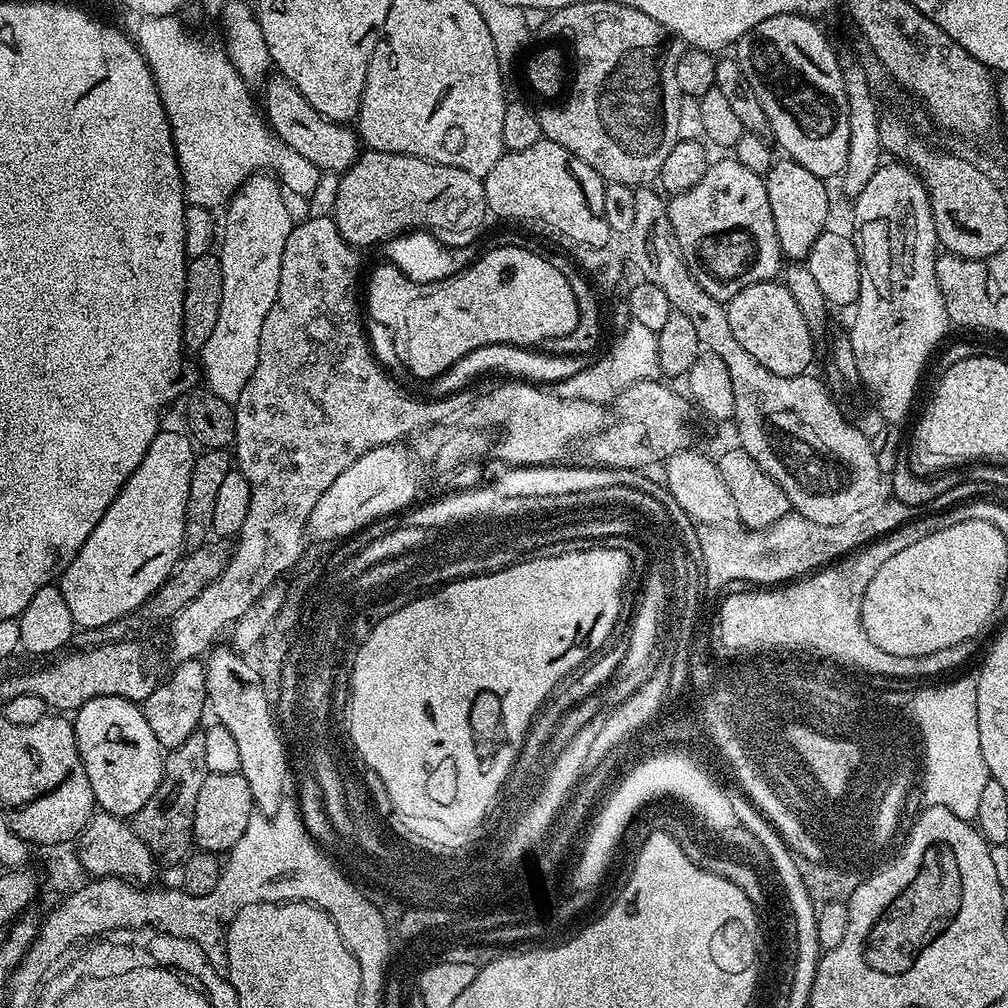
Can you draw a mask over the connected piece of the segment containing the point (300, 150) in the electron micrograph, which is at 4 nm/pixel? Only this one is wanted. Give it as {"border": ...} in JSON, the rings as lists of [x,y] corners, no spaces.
{"border":[[[279,74],[269,75],[262,86],[263,111],[266,113],[269,127],[283,144],[290,146],[290,150],[296,151],[297,154],[302,154],[302,158],[314,162],[314,166],[318,166],[321,173],[342,174],[352,167],[362,151],[362,144],[357,133],[347,123],[328,120],[322,114],[318,114],[318,110],[314,110],[314,106],[310,106],[306,98],[302,98],[297,88]]]}

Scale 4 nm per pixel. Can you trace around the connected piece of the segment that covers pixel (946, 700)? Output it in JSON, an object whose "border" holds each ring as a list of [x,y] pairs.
{"border":[[[957,675],[955,678],[957,680],[952,680],[949,682],[949,684],[940,684],[937,686],[937,688],[934,688],[934,686],[924,686],[924,694],[920,695],[919,699],[916,700],[916,713],[918,717],[920,717],[920,724],[923,724],[923,730],[924,734],[920,738],[918,738],[919,743],[922,745],[922,758],[924,754],[924,804],[931,806],[933,808],[945,808],[946,810],[950,810],[954,814],[958,814],[958,818],[962,818],[963,820],[967,820],[969,822],[975,821],[976,815],[978,814],[978,802],[980,801],[981,795],[982,795],[982,786],[986,786],[986,782],[988,779],[990,779],[988,774],[988,767],[986,766],[986,762],[982,758],[982,750],[980,749],[980,743],[978,742],[978,694],[976,693],[976,682],[975,679],[971,675],[969,676],[960,676]]]}

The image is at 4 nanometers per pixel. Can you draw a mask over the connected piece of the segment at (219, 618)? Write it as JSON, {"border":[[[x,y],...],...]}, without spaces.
{"border":[[[308,216],[304,221],[297,223],[293,227],[292,233],[286,239],[285,250],[282,251],[281,262],[281,285],[278,286],[278,298],[274,302],[274,306],[270,306],[270,310],[266,314],[266,318],[262,322],[262,338],[260,339],[260,349],[258,350],[258,366],[254,366],[254,374],[250,374],[250,382],[246,382],[246,386],[242,390],[242,404],[260,404],[260,406],[276,406],[276,414],[272,414],[272,418],[266,418],[266,428],[264,428],[264,418],[260,418],[260,454],[252,456],[254,452],[254,438],[246,436],[244,438],[244,456],[234,456],[235,467],[246,478],[246,482],[250,482],[250,511],[246,513],[246,522],[242,526],[238,539],[235,541],[232,548],[232,557],[228,559],[228,565],[222,570],[222,574],[218,578],[214,578],[214,582],[210,582],[210,586],[206,586],[206,590],[202,590],[202,594],[198,594],[198,598],[194,598],[194,602],[190,602],[180,611],[177,616],[172,617],[170,627],[172,633],[169,634],[168,640],[172,643],[172,648],[176,651],[175,659],[195,660],[203,657],[217,643],[216,635],[220,631],[231,629],[232,625],[238,620],[244,619],[246,610],[250,610],[250,606],[254,606],[269,588],[273,587],[281,578],[284,578],[292,569],[299,565],[301,557],[305,555],[304,540],[306,541],[306,533],[308,531],[308,519],[310,512],[314,510],[314,506],[318,502],[318,498],[322,498],[322,494],[326,494],[326,490],[330,490],[330,482],[334,482],[334,478],[338,478],[338,474],[342,474],[342,470],[346,470],[346,466],[350,466],[358,458],[368,454],[372,448],[377,448],[385,444],[393,444],[396,441],[403,441],[411,432],[420,434],[423,426],[429,424],[429,421],[443,419],[449,413],[456,417],[461,413],[461,403],[463,397],[458,394],[449,395],[446,398],[431,398],[432,400],[415,400],[412,396],[407,396],[386,373],[380,369],[378,361],[372,357],[372,348],[368,345],[368,340],[364,337],[364,324],[360,321],[360,312],[362,316],[362,304],[356,301],[356,283],[360,280],[360,256],[361,253],[352,245],[345,242],[342,234],[338,230],[335,220],[331,216]]]}

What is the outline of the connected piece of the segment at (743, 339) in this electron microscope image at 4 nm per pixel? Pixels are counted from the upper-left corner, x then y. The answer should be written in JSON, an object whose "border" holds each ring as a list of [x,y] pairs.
{"border":[[[767,280],[761,284],[746,286],[734,298],[727,301],[728,317],[730,318],[730,330],[734,330],[734,338],[750,358],[754,358],[762,366],[766,366],[768,372],[779,376],[803,376],[809,371],[812,364],[812,339],[814,333],[809,328],[802,310],[798,310],[798,302],[790,294],[790,290],[783,283],[776,280]]]}

